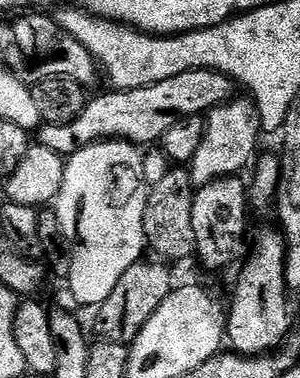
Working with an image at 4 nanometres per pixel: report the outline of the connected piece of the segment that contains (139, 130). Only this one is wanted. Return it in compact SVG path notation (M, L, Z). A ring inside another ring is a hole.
M195 69L183 75L176 75L162 83L152 84L150 87L111 90L98 97L93 96L83 109L78 119L68 124L43 124L38 135L54 135L50 151L57 151L60 156L69 157L86 146L95 145L100 141L124 140L138 147L146 147L159 142L170 127L182 119L203 116L214 106L222 105L233 98L235 82L224 73L212 72L209 69ZM54 145L72 145L54 147Z

